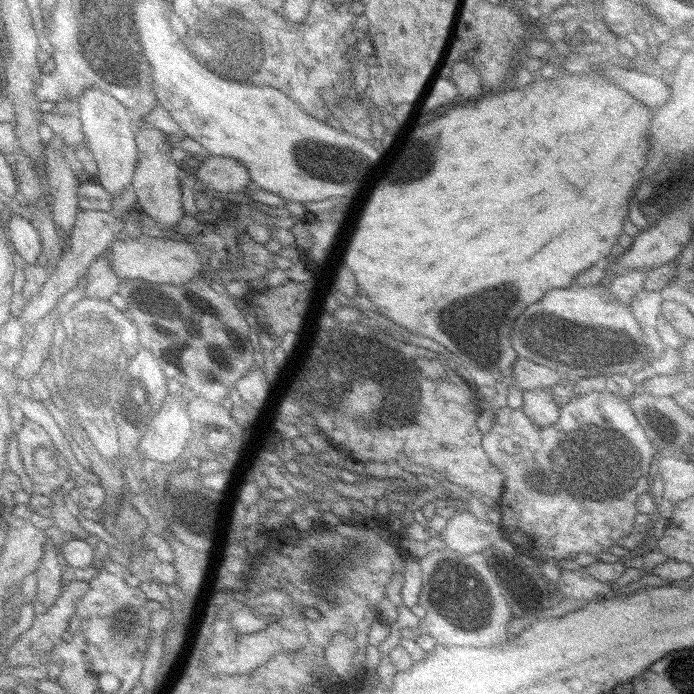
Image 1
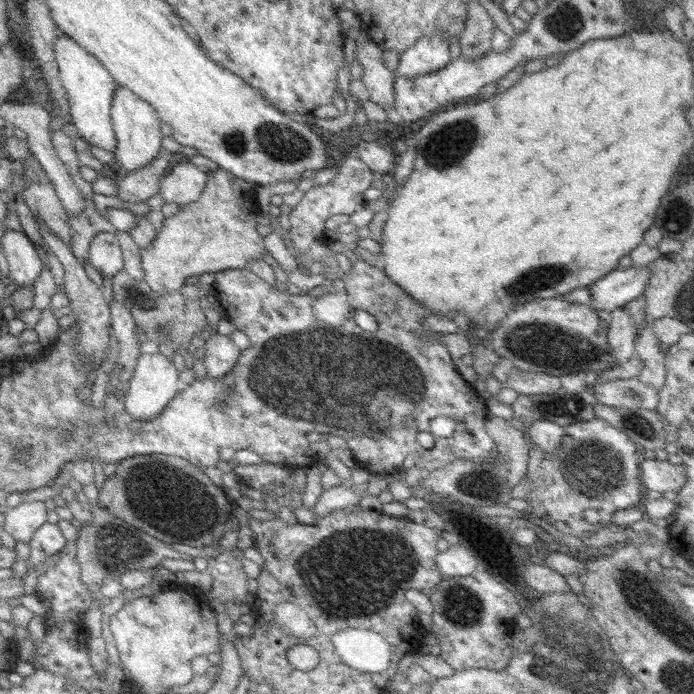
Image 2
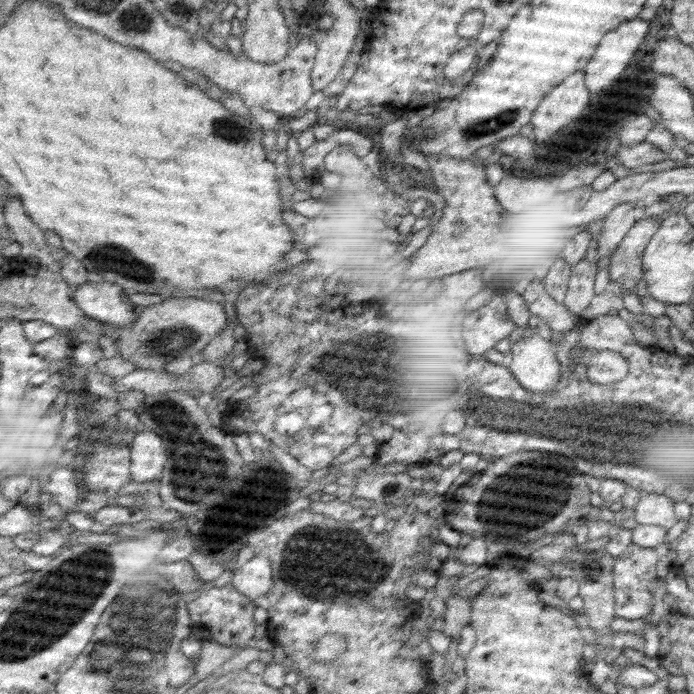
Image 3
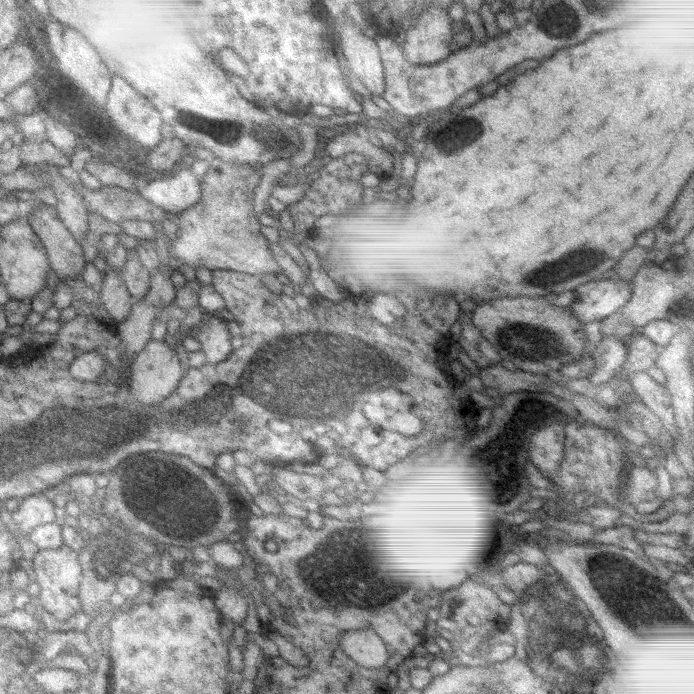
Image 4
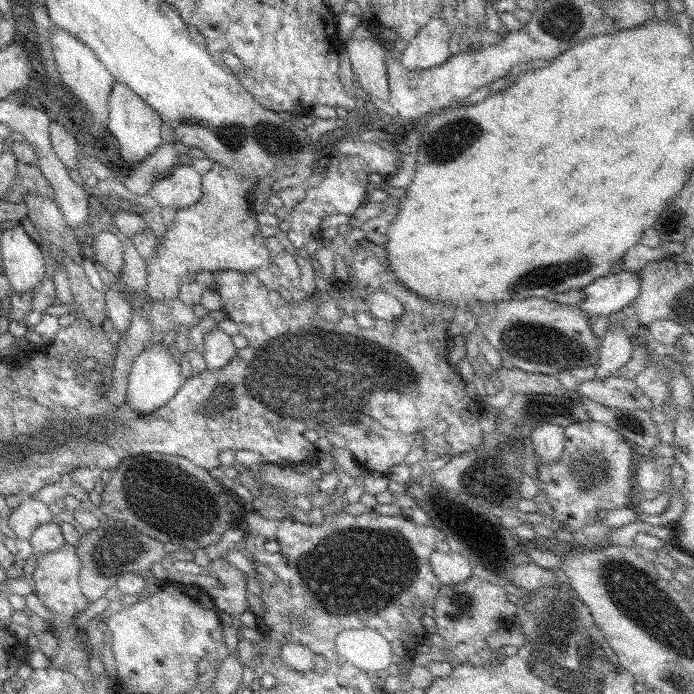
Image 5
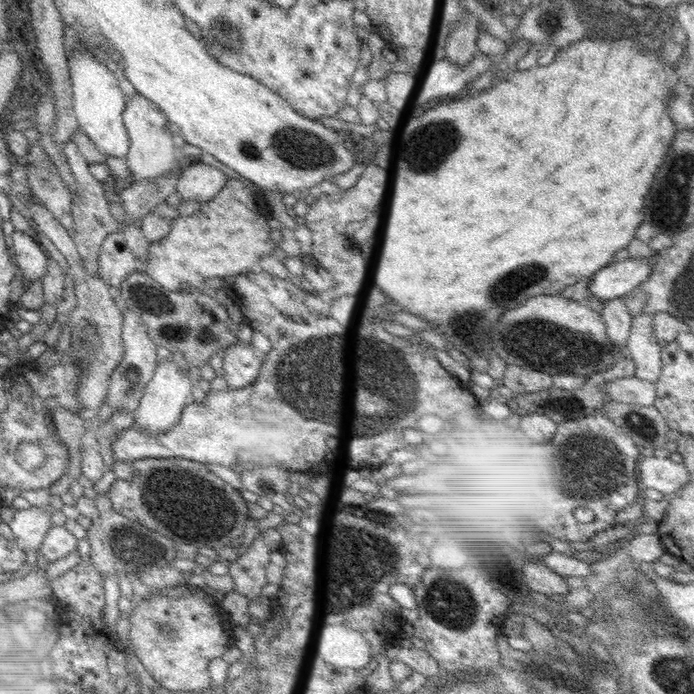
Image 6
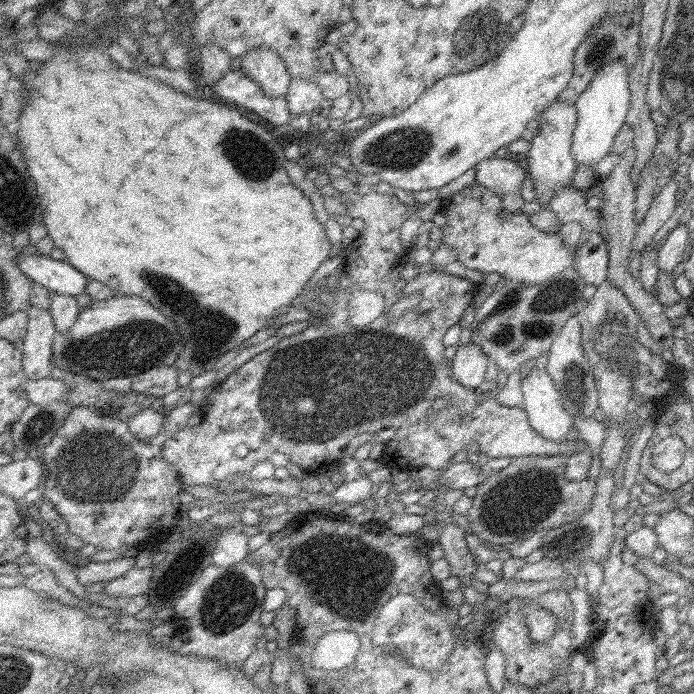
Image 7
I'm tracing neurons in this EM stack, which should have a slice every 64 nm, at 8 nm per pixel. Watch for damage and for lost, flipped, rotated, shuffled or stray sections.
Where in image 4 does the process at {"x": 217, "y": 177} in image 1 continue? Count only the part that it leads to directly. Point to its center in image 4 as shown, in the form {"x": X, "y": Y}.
{"x": 181, "y": 192}

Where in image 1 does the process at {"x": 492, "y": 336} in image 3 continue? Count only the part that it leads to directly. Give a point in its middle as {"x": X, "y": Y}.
{"x": 254, "y": 389}

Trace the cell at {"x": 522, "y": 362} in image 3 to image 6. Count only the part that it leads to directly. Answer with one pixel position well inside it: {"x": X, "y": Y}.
{"x": 169, "y": 392}

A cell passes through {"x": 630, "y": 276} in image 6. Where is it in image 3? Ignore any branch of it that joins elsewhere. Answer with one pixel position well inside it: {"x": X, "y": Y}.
{"x": 105, "y": 303}

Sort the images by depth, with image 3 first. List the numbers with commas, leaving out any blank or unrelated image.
3, 4, 5, 2, 6, 7, 1

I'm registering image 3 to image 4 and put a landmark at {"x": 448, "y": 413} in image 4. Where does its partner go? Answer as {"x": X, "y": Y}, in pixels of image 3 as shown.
{"x": 245, "y": 413}

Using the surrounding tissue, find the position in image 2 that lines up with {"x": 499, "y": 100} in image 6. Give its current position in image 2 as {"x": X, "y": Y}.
{"x": 515, "y": 103}

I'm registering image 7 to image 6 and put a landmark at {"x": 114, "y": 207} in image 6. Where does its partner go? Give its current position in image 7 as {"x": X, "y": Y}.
{"x": 589, "y": 205}

